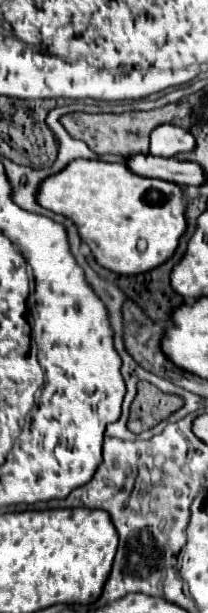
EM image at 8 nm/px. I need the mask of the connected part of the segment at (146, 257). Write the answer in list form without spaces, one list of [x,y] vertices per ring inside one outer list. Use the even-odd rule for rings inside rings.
[[[87,159],[71,161],[65,171],[49,175],[47,179],[43,179],[43,183],[39,183],[39,195],[35,199],[41,207],[71,219],[81,241],[89,245],[95,261],[117,275],[137,275],[155,269],[173,255],[173,251],[177,249],[177,241],[185,231],[185,205],[181,201],[179,185],[163,179],[135,175],[121,163]]]

